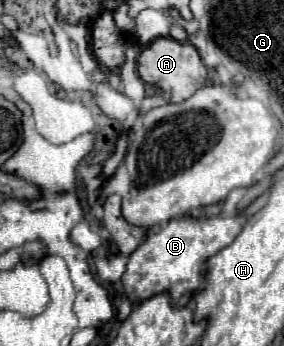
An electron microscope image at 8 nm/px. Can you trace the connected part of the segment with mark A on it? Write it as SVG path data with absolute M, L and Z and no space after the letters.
M158 37L150 41L140 57L138 57L138 73L142 81L154 83L162 89L162 95L170 103L180 103L194 95L196 89L200 89L208 79L208 69L204 67L198 51L188 41L176 41L172 37Z

